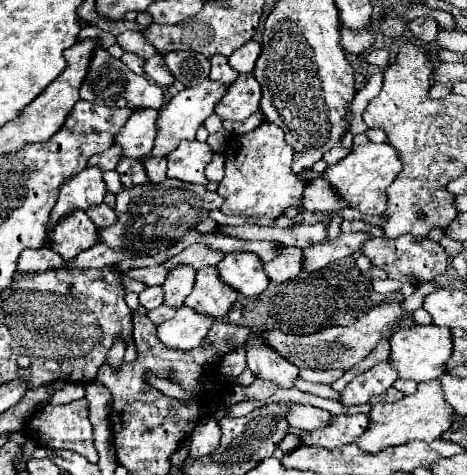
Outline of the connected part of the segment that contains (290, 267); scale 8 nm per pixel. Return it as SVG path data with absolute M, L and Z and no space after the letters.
M284 247L278 257L264 263L264 271L266 271L268 279L276 281L276 283L282 283L290 277L296 277L302 271L300 269L300 255L302 255L302 249Z

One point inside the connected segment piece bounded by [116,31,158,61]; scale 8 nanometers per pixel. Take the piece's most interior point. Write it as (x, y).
(132, 41)

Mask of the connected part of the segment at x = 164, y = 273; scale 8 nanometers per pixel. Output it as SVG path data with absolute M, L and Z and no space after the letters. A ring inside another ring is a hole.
M154 265L154 267L142 267L142 269L128 269L126 275L136 281L142 281L144 285L164 285L168 277L168 269L162 265Z

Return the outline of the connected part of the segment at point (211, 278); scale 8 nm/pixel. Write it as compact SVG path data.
M204 267L200 271L196 271L196 281L194 281L194 289L192 293L184 299L184 305L194 309L200 315L212 317L212 319L222 319L228 309L232 307L232 303L236 301L234 289L230 289L228 285L222 285L216 277L216 269L214 267Z

